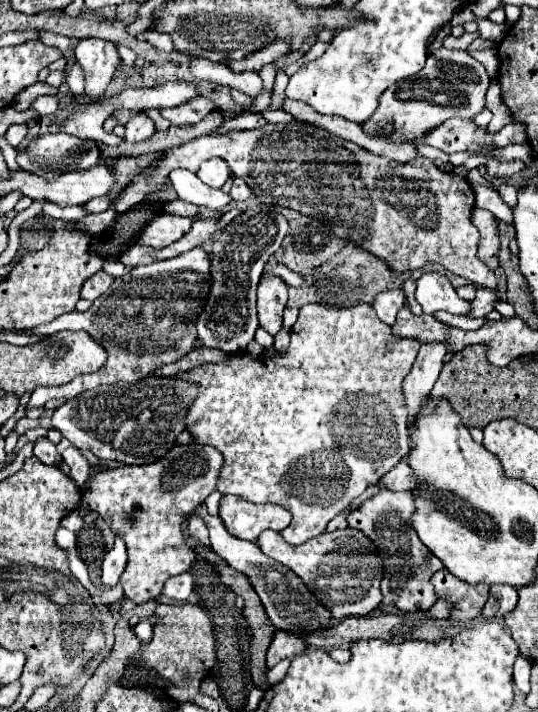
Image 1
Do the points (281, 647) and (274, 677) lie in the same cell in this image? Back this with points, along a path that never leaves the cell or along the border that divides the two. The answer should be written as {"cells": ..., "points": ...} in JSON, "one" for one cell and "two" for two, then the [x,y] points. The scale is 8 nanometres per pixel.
{"cells":"two","points":[[267,669],[273,668],[274,666],[276,666],[276,664],[278,664],[278,662],[281,662],[282,660],[291,659]]}

